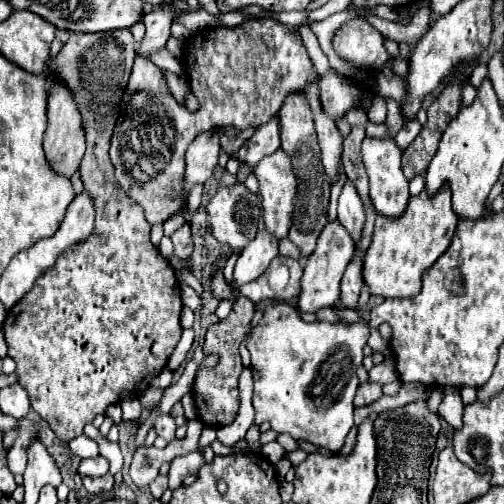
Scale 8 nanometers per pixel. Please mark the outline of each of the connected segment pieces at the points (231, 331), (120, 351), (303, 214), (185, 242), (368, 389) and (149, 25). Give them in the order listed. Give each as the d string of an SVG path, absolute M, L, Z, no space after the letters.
M236 296L234 298L232 312L224 320L208 326L206 342L204 342L204 348L202 350L204 350L204 356L216 354L218 356L218 364L212 366L212 368L208 368L208 366L198 368L196 378L194 378L194 388L192 388L192 396L194 396L194 404L196 404L196 416L206 426L222 428L226 424L232 424L234 418L236 418L236 414L238 414L238 406L240 406L240 398L238 398L238 376L244 370L242 358L238 354L238 346L240 346L242 338L248 332L250 320L254 316L254 310L256 310L256 304L254 302L250 302L244 296Z
M130 30L96 34L72 32L60 54L50 60L52 72L68 84L68 88L74 92L76 104L82 110L88 160L82 160L80 174L84 188L94 196L95 226L88 240L64 252L64 256L60 256L58 262L44 272L40 280L36 280L28 296L8 310L2 330L8 344L8 354L18 364L18 382L28 392L32 408L50 424L62 442L70 442L72 438L80 436L82 428L90 424L94 416L104 414L110 404L126 398L140 398L148 390L150 380L166 366L182 334L182 298L176 274L162 258L158 248L150 242L150 224L144 218L144 210L124 194L108 156L110 136L136 56L134 44L136 42Z
M292 92L282 104L278 116L280 116L282 150L292 158L294 174L298 178L298 192L294 200L294 216L292 216L292 228L288 232L288 240L300 248L300 258L306 260L314 252L322 228L328 224L330 184L328 184L328 176L324 176L324 166L320 164L320 146L314 132L312 112L304 92Z
M182 226L180 230L176 230L172 234L172 244L174 244L174 256L176 258L190 258L192 254L192 234L190 234L190 226Z
M366 382L366 384L358 386L354 404L356 406L366 406L366 404L372 404L374 400L378 400L380 396L382 396L382 384L378 384L378 382Z
M168 8L144 14L142 22L146 24L146 34L140 40L140 48L138 48L140 56L150 56L152 52L166 46L166 42L170 38L172 20L174 20L174 12Z

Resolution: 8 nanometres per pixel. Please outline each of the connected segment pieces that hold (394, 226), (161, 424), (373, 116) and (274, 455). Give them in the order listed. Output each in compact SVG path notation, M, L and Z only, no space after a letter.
M440 188L436 196L428 196L426 192L412 196L400 220L388 220L378 214L372 242L364 256L364 282L370 286L370 294L384 298L416 296L422 288L424 270L428 270L448 250L456 224L458 220L456 212L452 212L448 188Z
M170 414L166 416L160 416L156 422L154 422L154 428L158 432L158 436L162 436L166 442L172 442L176 438L176 424L174 424L174 418Z
M376 96L372 100L372 106L368 108L368 118L370 122L384 122L386 120L386 100Z
M274 440L274 442L268 442L266 446L262 446L262 454L264 454L272 464L276 464L276 462L284 456L284 448Z

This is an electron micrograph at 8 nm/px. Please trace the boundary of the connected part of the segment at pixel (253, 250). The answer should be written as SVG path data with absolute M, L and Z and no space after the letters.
M266 228L258 232L258 236L242 250L236 266L234 266L234 282L236 284L246 284L256 280L270 264L270 260L278 254L278 244L276 236L272 236Z

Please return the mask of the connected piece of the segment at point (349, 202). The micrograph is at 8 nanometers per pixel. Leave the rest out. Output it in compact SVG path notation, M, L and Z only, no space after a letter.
M346 182L338 200L338 220L350 232L354 242L360 238L360 230L364 226L364 204L354 186L354 182Z

